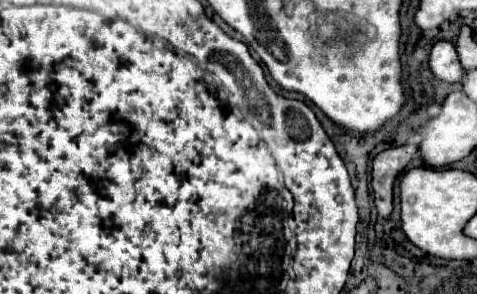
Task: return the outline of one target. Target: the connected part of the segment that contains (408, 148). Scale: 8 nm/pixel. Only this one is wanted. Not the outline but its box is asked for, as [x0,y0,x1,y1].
[371,142,417,216]

